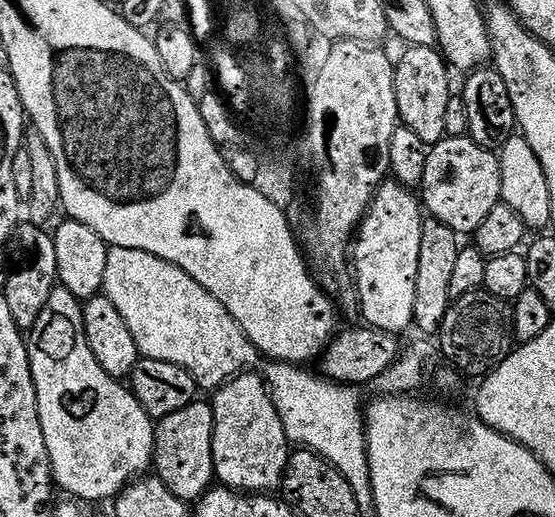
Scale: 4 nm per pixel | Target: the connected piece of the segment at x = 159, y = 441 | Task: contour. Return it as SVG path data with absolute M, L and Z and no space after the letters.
M191 402L187 408L161 417L156 428L156 472L177 500L201 501L215 483L214 409L209 403Z

